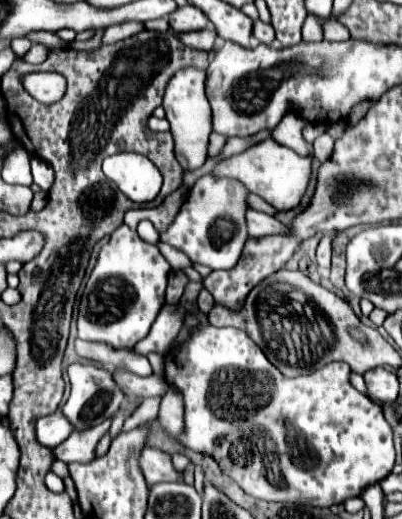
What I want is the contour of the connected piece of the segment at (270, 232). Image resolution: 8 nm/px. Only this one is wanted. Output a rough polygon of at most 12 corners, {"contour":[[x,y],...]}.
{"contour":[[247,212],[251,238],[289,234],[275,216]]}

